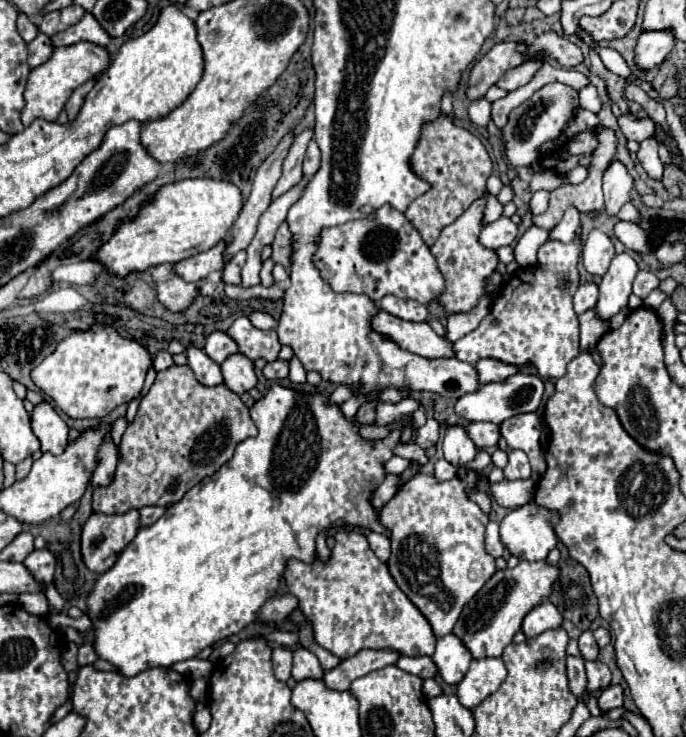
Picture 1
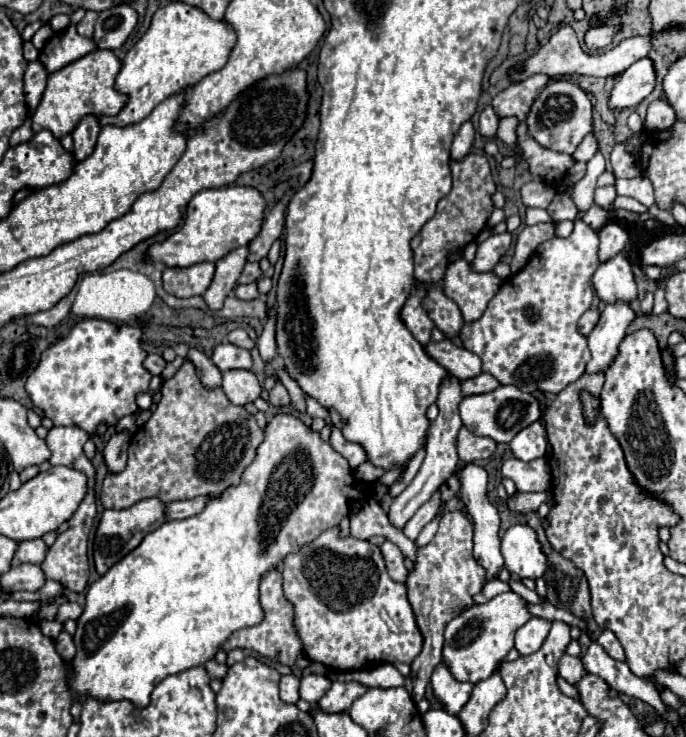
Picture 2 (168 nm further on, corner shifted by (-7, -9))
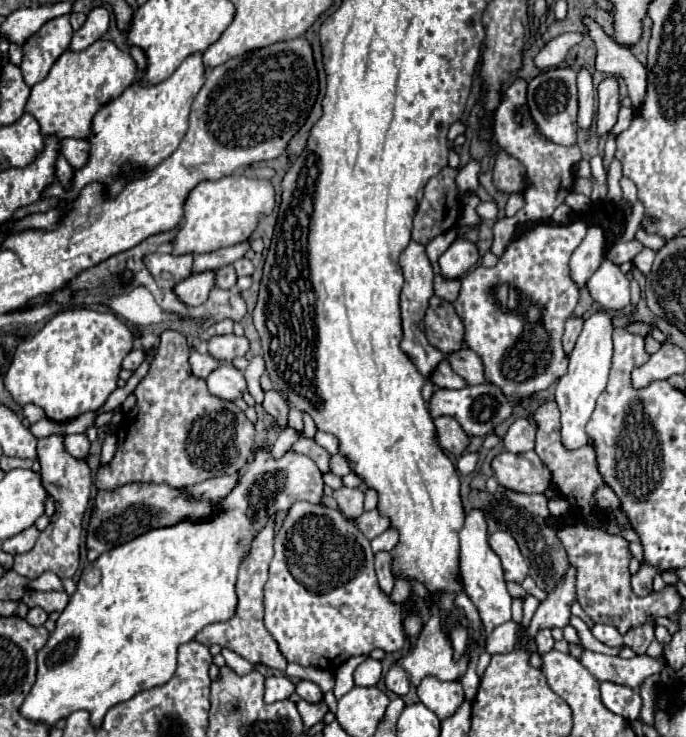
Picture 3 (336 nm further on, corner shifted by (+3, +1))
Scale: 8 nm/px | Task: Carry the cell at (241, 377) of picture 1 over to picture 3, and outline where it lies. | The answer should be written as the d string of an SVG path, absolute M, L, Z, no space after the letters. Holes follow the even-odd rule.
M222 364L218 366L208 378L208 390L210 394L224 398L224 400L236 400L242 398L242 394L246 392L246 380L242 376L242 372L238 368L234 368L232 364Z

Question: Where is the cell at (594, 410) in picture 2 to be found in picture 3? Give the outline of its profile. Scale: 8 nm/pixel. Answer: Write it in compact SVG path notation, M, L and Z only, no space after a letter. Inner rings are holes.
M598 310L584 320L582 334L576 340L576 346L570 354L570 364L566 376L558 380L556 386L556 404L562 412L562 442L566 448L574 450L588 442L586 422L592 416L596 398L602 394L608 382L608 372L612 366L612 316L606 310Z

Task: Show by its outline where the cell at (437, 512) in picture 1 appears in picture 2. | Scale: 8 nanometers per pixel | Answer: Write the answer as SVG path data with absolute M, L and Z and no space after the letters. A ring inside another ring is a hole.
M446 512L440 520L440 528L432 538L432 542L424 548L418 548L414 572L410 572L406 580L408 600L416 616L416 626L424 638L422 652L410 664L410 676L414 680L412 690L414 702L420 702L424 698L426 684L430 682L434 668L442 662L440 648L444 644L444 628L448 620L458 616L464 608L470 608L474 604L472 596L478 594L482 586L484 586L484 568L480 568L480 564L472 560L472 522L460 512ZM424 600L430 600L426 612L422 610Z

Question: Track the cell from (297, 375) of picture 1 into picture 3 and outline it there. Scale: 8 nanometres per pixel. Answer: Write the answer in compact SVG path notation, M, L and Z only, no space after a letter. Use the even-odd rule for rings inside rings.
M316 432L314 440L326 448L330 454L338 454L338 438L334 434L328 434L328 432Z

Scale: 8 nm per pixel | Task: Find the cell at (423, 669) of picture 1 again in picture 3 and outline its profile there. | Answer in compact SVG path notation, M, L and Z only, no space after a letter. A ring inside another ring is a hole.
M366 658L356 670L354 670L354 682L358 686L376 686L382 678L382 664L380 660Z

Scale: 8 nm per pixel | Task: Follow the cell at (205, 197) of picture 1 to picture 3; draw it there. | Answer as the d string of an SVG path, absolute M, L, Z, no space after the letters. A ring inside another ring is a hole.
M224 176L220 180L204 180L190 190L184 202L184 220L172 240L172 254L206 254L244 242L252 236L262 214L274 208L274 188L270 180L252 180L246 176Z

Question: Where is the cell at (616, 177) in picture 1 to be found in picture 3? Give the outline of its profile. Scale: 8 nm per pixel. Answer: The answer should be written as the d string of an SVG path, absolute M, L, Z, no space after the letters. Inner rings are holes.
M590 226L586 238L576 248L570 260L570 276L582 288L590 274L600 266L606 250L606 236L602 226Z

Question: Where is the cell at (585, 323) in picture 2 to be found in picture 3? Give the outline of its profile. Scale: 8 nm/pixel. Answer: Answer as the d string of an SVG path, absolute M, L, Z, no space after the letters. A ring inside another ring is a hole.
M570 316L570 318L566 320L566 330L564 330L564 338L562 338L566 354L572 352L574 344L576 344L576 338L578 338L578 334L580 334L580 330L582 330L582 322L584 322L584 320L582 320L580 316Z

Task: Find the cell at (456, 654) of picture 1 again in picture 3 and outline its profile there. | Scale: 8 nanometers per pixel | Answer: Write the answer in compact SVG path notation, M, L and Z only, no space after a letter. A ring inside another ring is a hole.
M422 678L418 684L418 698L424 706L428 706L440 720L454 714L454 710L464 700L464 688L460 680L454 682L438 682L438 678Z

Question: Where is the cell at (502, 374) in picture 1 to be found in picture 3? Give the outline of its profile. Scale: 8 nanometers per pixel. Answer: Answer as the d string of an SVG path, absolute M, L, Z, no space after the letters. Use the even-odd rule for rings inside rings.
M442 360L438 364L438 368L434 370L434 374L430 376L430 380L438 386L438 388L464 388L468 382L460 376L454 374L454 370L450 368L450 364L446 360Z

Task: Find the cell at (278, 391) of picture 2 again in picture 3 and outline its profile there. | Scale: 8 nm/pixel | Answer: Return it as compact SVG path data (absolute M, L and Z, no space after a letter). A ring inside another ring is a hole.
M268 390L266 396L264 396L264 402L262 402L264 410L268 414L272 414L280 426L286 426L286 414L288 414L288 404L286 400L276 392L276 390Z

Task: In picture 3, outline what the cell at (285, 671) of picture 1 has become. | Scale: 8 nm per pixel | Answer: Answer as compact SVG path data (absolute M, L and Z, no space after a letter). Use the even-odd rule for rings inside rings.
M284 674L270 676L270 678L266 678L264 702L272 704L272 702L278 702L278 700L288 700L292 692L294 692L294 682L288 676L284 676Z

